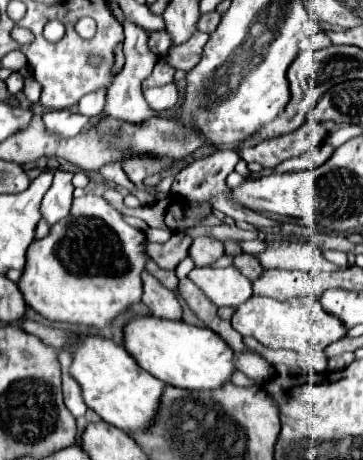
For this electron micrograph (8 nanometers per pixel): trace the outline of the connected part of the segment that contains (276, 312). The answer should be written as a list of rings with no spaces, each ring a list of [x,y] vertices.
[[[252,295],[246,303],[238,305],[232,315],[232,325],[238,333],[252,333],[262,345],[270,349],[292,349],[298,351],[304,363],[314,373],[324,373],[328,369],[328,357],[324,355],[324,347],[342,339],[346,335],[346,327],[330,313],[320,307],[320,301],[312,297],[298,297],[290,301],[276,301],[270,297]]]

